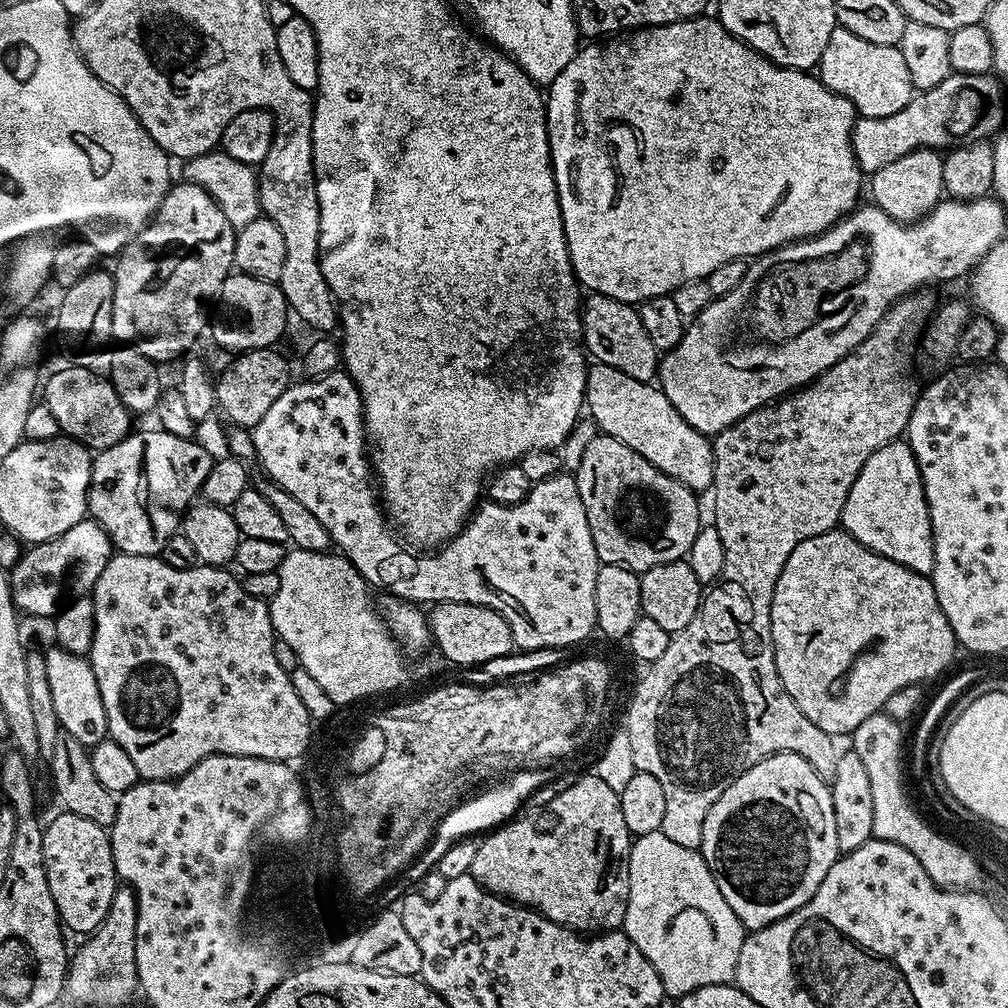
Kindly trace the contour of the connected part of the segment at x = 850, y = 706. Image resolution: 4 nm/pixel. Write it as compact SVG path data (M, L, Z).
M843 530L823 532L817 536L806 538L790 554L782 574L776 579L776 589L772 599L772 645L776 669L784 688L794 698L794 702L822 730L826 730L833 738L847 737L855 728L862 726L870 714L881 711L885 702L894 694L894 690L902 690L902 686L911 684L923 685L924 680L932 680L939 672L948 668L948 663L958 653L958 645L954 630L950 630L950 622L946 622L946 614L942 614L942 606L938 606L938 594L934 590L931 579L923 572L915 572L874 550L870 550Z

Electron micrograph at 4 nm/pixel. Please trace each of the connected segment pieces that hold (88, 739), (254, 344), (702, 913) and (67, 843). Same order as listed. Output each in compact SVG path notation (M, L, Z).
M52 646L44 652L46 678L50 682L50 695L54 702L54 714L58 714L61 732L70 734L87 749L109 739L106 722L106 706L102 706L102 694L98 694L98 680L87 656L79 656L65 648Z
M230 274L220 283L219 300L220 313L210 324L212 340L218 347L225 348L231 354L239 354L279 345L280 335L290 321L290 309L279 283L271 284L262 278Z
M663 838L635 841L630 854L630 898L622 931L652 963L664 984L665 993L672 998L685 996L695 988L732 984L736 979L738 956L746 935L744 925L734 910L730 910L726 898L722 898L722 890L718 890L718 882L712 877L708 863L699 851Z
M63 810L57 813L52 821L44 824L42 858L46 866L46 882L50 882L50 894L54 894L54 906L60 915L61 925L69 933L90 934L100 925L102 918L106 918L106 910L110 910L110 902L118 887L118 877L112 857L112 842L109 833L102 826L98 826L98 822L78 818L78 814L70 814Z

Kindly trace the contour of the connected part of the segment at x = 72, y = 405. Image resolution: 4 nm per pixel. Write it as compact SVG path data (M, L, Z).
M60 368L42 384L42 403L54 414L61 433L89 450L114 446L114 442L128 435L133 427L133 413L122 406L111 380L100 376L95 376L88 368Z

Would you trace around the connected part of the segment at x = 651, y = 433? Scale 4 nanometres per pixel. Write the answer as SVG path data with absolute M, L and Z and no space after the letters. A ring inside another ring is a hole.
M593 363L588 369L586 408L592 411L601 433L642 454L648 462L692 489L703 494L712 488L716 462L712 454L712 440L698 431L666 398L664 389L647 380L635 380L614 366Z

